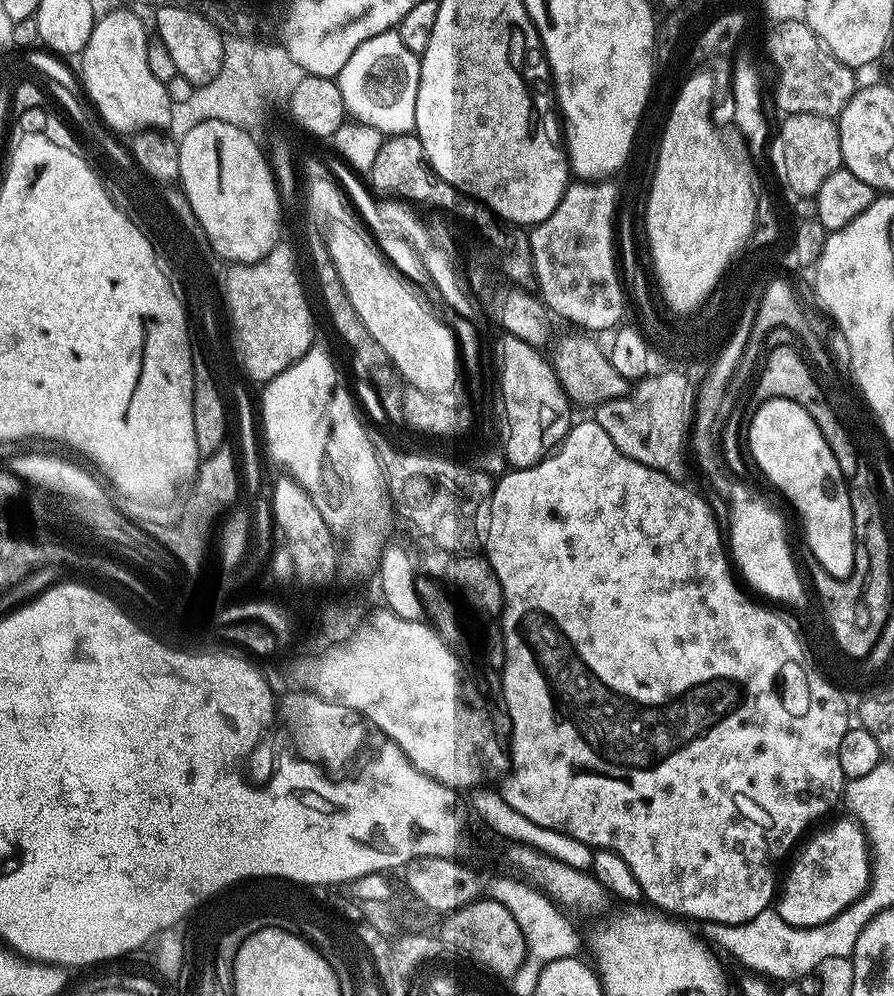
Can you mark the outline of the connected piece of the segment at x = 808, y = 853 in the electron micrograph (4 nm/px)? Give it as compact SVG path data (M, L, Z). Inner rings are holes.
M851 818L836 820L829 828L822 829L817 836L811 836L803 841L804 849L800 853L799 851L795 853L796 861L789 866L788 873L785 876L783 873L782 883L778 888L778 899L774 904L774 911L782 919L790 922L790 926L799 928L818 926L834 918L846 906L850 906L864 895L870 879L870 849L863 828L855 820Z

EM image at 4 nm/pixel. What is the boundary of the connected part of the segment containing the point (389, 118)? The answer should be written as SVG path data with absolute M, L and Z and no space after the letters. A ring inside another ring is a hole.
M389 30L362 42L350 58L346 58L346 66L342 66L340 75L334 80L341 90L342 102L347 115L355 123L365 124L374 130L384 133L385 137L407 136L416 130L416 99L418 98L418 82L420 81L420 56L412 53L402 42L399 31Z

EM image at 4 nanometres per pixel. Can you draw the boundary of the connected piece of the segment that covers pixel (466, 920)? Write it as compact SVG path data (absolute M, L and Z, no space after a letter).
M477 898L458 911L447 913L443 920L444 925L438 930L438 936L449 949L461 948L460 952L465 957L473 956L496 976L515 976L524 961L526 949L522 932L518 930L518 922L514 922L514 914L510 914L506 906L491 898Z

